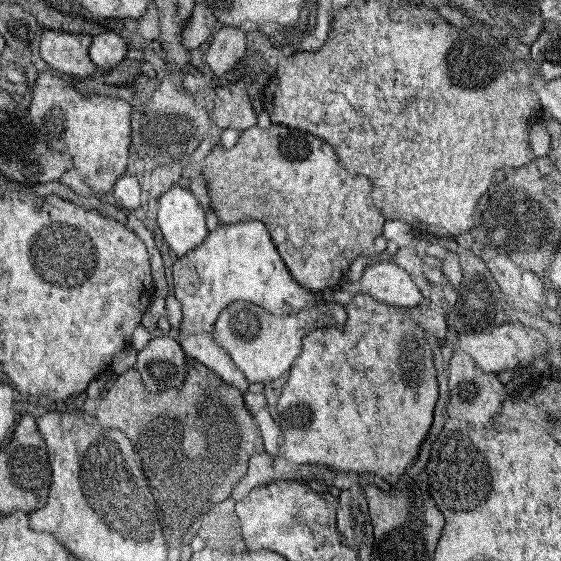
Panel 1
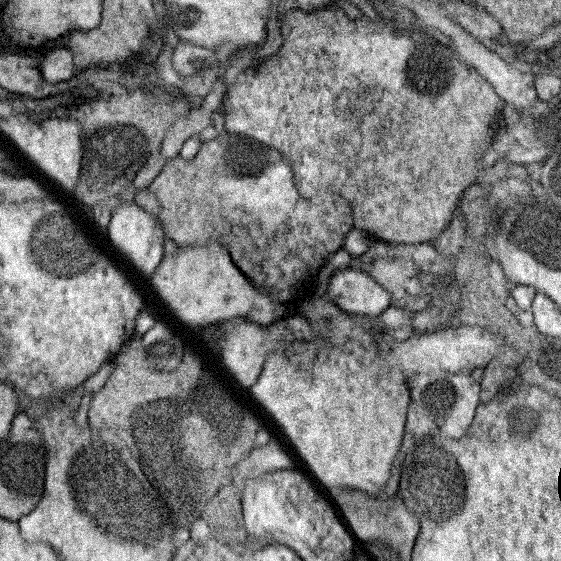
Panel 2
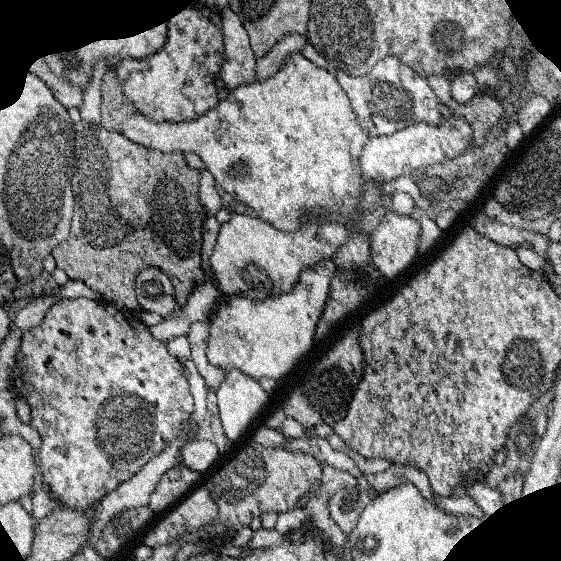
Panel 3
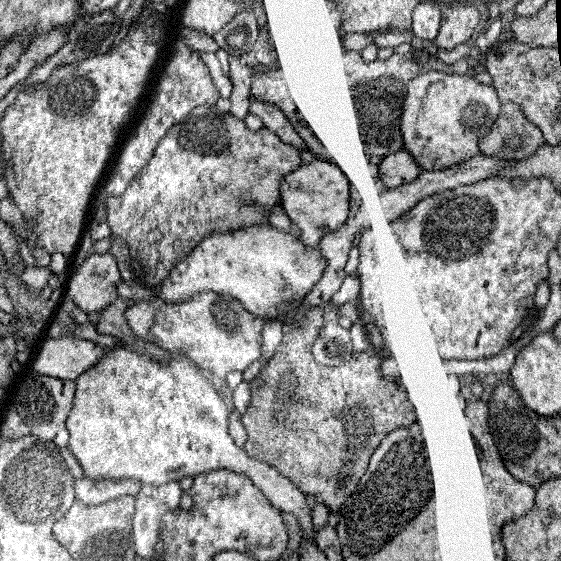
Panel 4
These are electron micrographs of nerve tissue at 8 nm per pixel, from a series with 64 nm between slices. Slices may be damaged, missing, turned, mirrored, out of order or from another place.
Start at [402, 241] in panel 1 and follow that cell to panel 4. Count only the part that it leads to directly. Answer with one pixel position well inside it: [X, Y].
[99, 232]

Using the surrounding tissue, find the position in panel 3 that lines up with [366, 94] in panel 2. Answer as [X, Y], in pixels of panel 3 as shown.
[464, 380]

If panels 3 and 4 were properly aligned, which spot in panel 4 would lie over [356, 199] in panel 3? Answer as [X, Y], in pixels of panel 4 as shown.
[109, 335]

